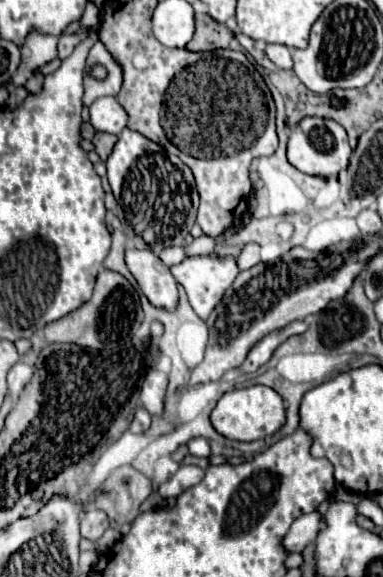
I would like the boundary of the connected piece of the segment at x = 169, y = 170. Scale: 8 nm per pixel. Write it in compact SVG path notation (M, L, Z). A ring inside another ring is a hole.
M123 129L107 159L107 179L117 199L121 229L137 249L161 253L165 247L183 245L183 225L195 223L199 193L191 169L181 159L171 159L161 145L141 133Z

